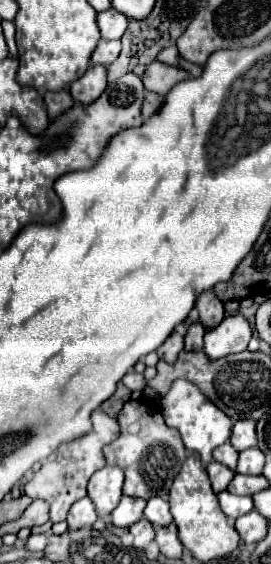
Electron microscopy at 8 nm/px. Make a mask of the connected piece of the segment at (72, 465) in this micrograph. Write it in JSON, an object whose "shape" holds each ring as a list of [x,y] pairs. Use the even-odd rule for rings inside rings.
{"shape":[[[95,410],[93,416],[93,430],[73,442],[61,444],[57,450],[57,456],[53,460],[49,460],[47,464],[43,464],[35,476],[25,484],[25,494],[29,498],[41,498],[47,500],[51,506],[51,522],[61,522],[65,520],[69,508],[73,502],[81,500],[83,496],[87,496],[87,482],[89,478],[105,466],[105,458],[103,458],[103,446],[117,440],[119,436],[119,424],[115,418],[107,416],[101,410]]]}

